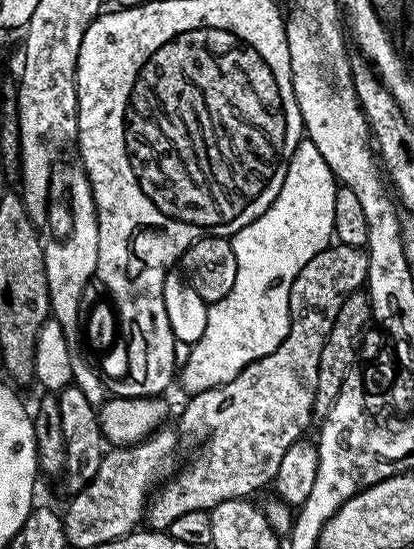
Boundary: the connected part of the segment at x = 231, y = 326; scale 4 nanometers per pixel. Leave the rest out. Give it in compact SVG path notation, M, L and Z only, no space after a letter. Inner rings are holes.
M309 140L300 141L293 151L293 159L289 163L289 171L285 175L285 183L281 183L281 195L275 202L249 227L241 227L234 237L230 238L233 255L237 255L237 283L235 291L225 295L225 299L210 302L207 306L209 323L205 323L205 332L195 345L190 346L187 362L181 365L181 381L183 377L184 394L190 395L209 391L213 387L221 387L229 383L229 379L237 379L237 375L249 363L277 351L281 343L289 335L291 326L291 304L289 291L305 263L313 259L322 249L332 244L335 236L333 227L333 199L337 182L333 171L329 171L329 163L321 159L321 151L313 147Z

